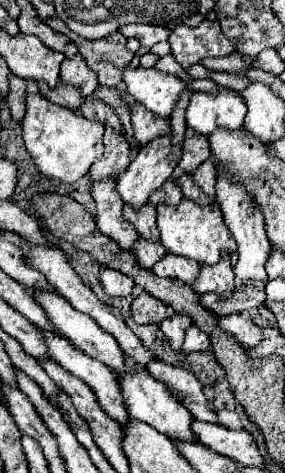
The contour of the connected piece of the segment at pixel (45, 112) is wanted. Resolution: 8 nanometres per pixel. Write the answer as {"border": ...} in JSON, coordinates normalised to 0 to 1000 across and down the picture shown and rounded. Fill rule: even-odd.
{"border":[[[95,201],[95,239],[74,256],[88,311],[130,349],[130,357],[172,378],[207,378],[214,387],[263,387],[298,374],[326,345],[361,332],[361,264],[347,256],[312,256],[256,235],[186,222],[179,214],[130,201]]]}

